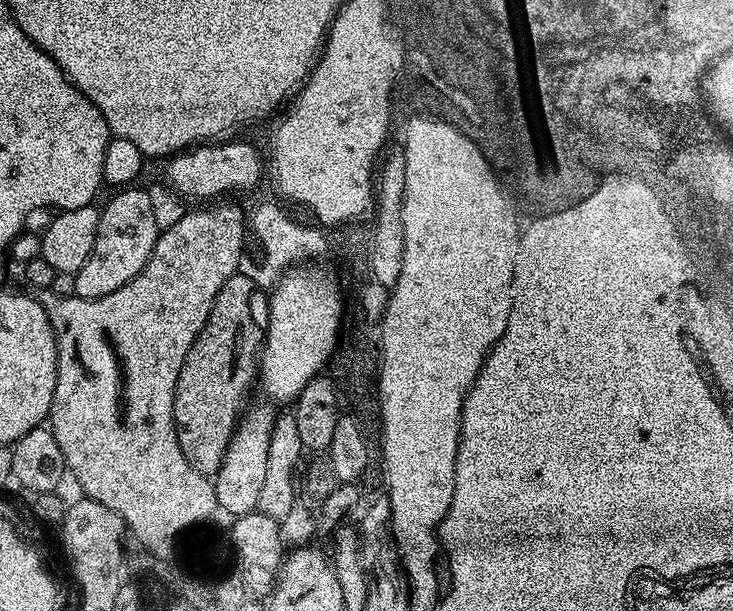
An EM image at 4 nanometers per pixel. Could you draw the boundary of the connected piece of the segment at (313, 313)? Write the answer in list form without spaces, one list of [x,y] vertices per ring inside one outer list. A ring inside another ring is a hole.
[[[300,266],[281,275],[270,293],[272,297],[268,300],[268,329],[264,332],[264,348],[262,344],[262,355],[259,357],[260,384],[270,399],[284,404],[287,400],[295,401],[303,388],[319,377],[331,361],[336,337],[336,296],[331,275],[311,272],[308,266]]]

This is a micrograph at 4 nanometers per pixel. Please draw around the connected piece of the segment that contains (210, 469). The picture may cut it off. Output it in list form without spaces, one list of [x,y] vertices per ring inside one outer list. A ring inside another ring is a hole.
[[[237,274],[224,283],[210,310],[206,326],[202,326],[194,346],[190,346],[186,362],[182,362],[182,370],[178,374],[174,394],[178,446],[182,446],[182,454],[186,454],[186,462],[190,462],[192,469],[209,478],[215,477],[217,470],[224,465],[224,455],[242,412],[240,399],[244,392],[232,385],[236,376],[232,363],[236,360],[236,335],[243,324],[252,320],[252,290],[254,281],[248,274]]]

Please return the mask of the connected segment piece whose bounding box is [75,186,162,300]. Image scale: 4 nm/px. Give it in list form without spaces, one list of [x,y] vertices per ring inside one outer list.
[[[128,186],[117,191],[117,196],[100,208],[98,238],[94,238],[94,250],[76,275],[76,295],[93,300],[106,294],[114,294],[118,286],[126,286],[146,266],[162,231],[156,221],[156,208],[152,196],[137,186]]]

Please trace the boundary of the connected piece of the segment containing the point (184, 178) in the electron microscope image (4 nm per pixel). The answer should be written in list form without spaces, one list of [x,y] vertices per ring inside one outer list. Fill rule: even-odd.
[[[240,141],[238,143],[221,142],[221,144],[216,146],[210,145],[214,144],[204,144],[196,149],[179,153],[169,161],[171,164],[168,168],[168,176],[178,191],[196,198],[210,198],[226,192],[248,190],[259,185],[260,178],[258,176],[258,170],[260,167],[258,167],[255,158],[258,150],[252,144],[247,141]]]

